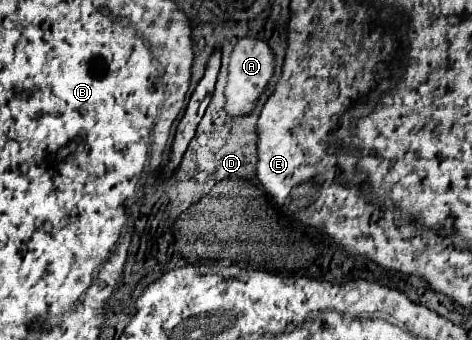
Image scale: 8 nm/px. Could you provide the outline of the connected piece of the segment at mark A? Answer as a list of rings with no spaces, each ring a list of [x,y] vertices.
[[[256,38],[238,40],[238,44],[232,50],[230,66],[228,66],[228,84],[226,84],[226,92],[224,92],[226,114],[230,118],[248,116],[254,110],[260,94],[266,90],[272,74],[274,74],[274,58],[272,58],[268,44],[264,40],[256,40]]]

